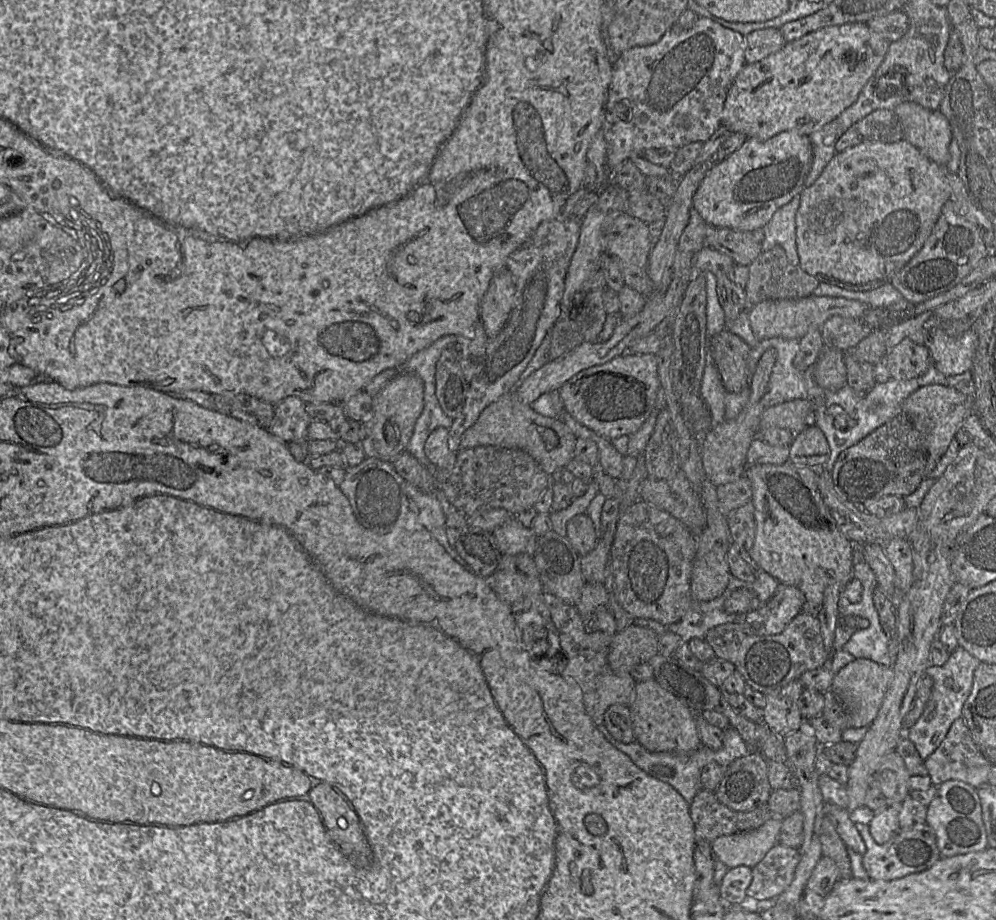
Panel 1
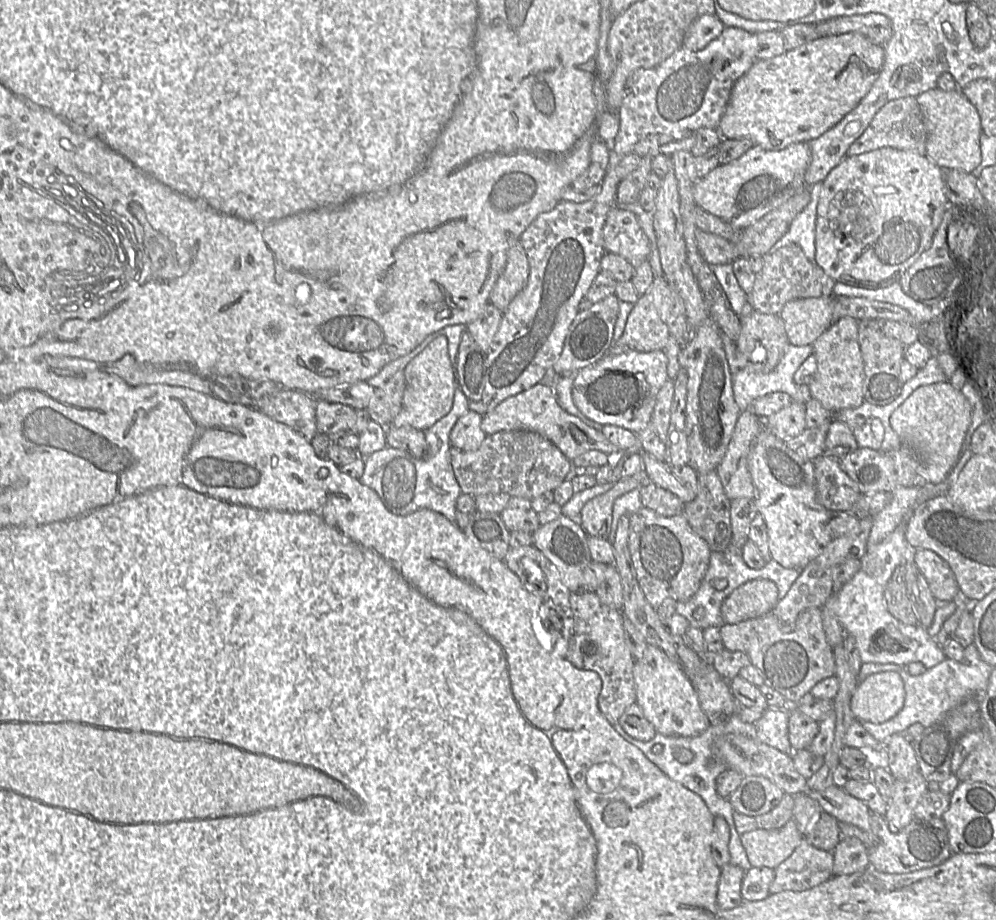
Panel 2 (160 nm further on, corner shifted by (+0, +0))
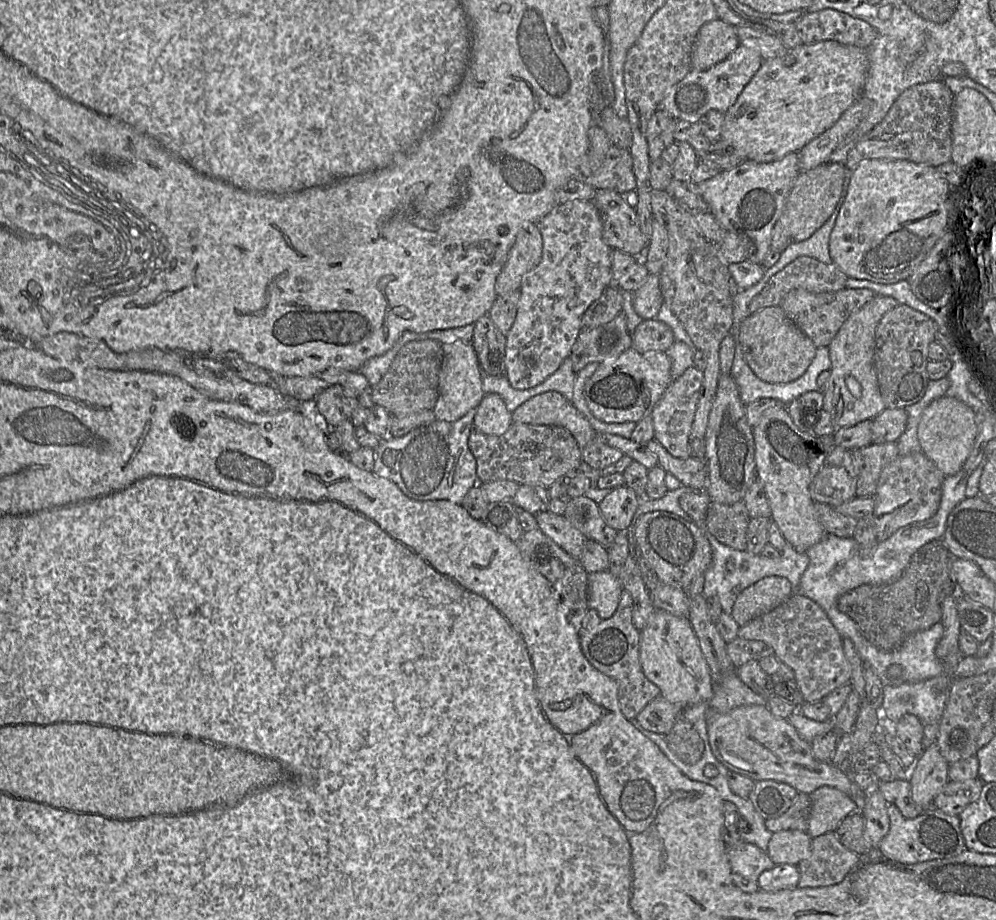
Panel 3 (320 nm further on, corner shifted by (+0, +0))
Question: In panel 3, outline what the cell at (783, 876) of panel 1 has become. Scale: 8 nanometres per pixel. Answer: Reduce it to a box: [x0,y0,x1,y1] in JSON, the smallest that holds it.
[797,831,860,887]

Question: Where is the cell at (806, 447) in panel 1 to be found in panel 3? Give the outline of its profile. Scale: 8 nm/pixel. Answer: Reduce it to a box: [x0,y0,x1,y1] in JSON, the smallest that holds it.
[872,408,907,443]

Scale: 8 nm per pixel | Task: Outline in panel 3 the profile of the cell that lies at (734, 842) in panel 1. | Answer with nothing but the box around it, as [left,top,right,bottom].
[767,830,812,865]

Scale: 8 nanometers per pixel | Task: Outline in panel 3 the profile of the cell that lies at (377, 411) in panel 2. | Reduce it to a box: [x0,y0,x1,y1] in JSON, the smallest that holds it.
[372,339,444,417]

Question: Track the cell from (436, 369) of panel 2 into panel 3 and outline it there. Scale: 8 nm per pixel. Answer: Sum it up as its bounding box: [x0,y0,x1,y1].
[432,340,486,422]

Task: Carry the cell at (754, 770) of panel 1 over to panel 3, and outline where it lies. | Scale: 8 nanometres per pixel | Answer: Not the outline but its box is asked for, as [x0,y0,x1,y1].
[748,780,798,819]

